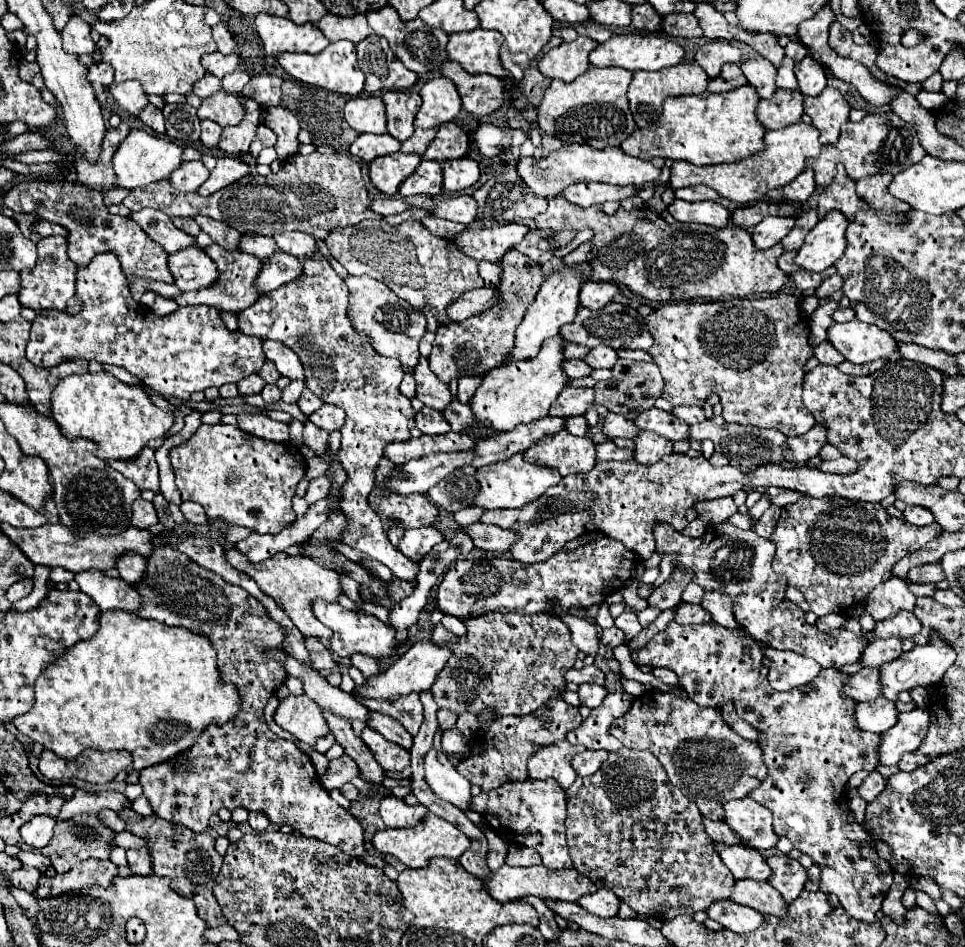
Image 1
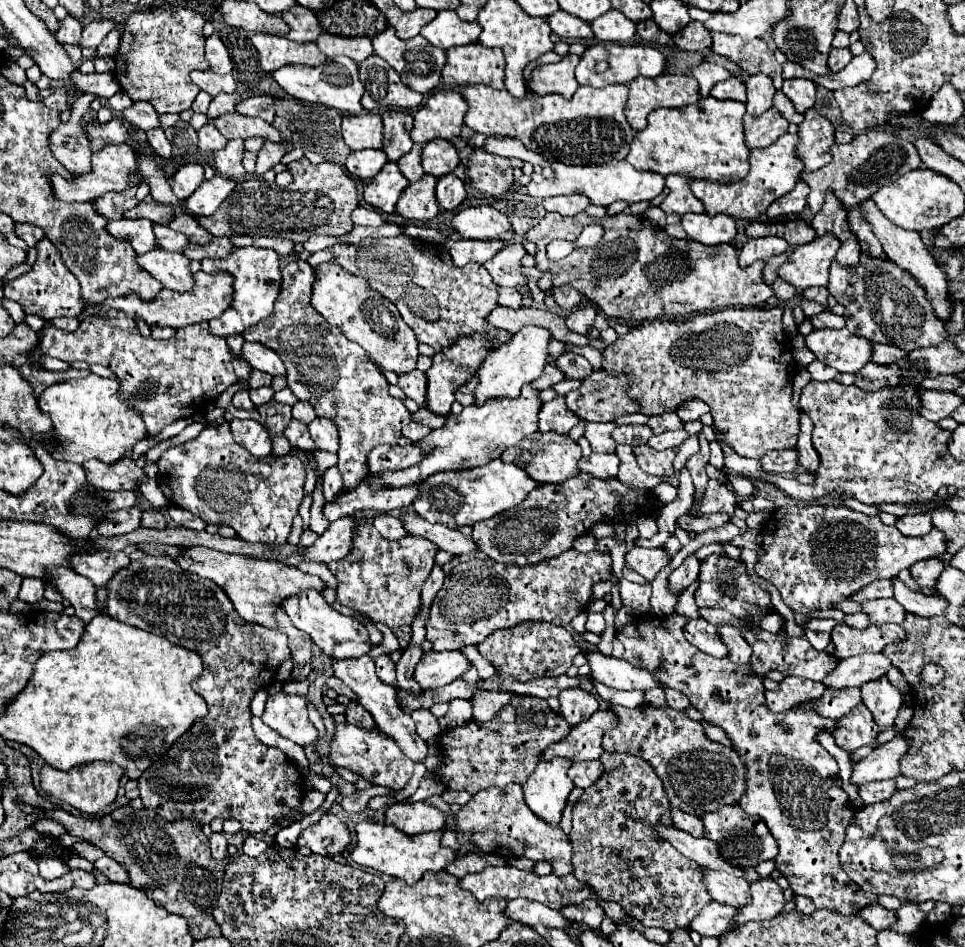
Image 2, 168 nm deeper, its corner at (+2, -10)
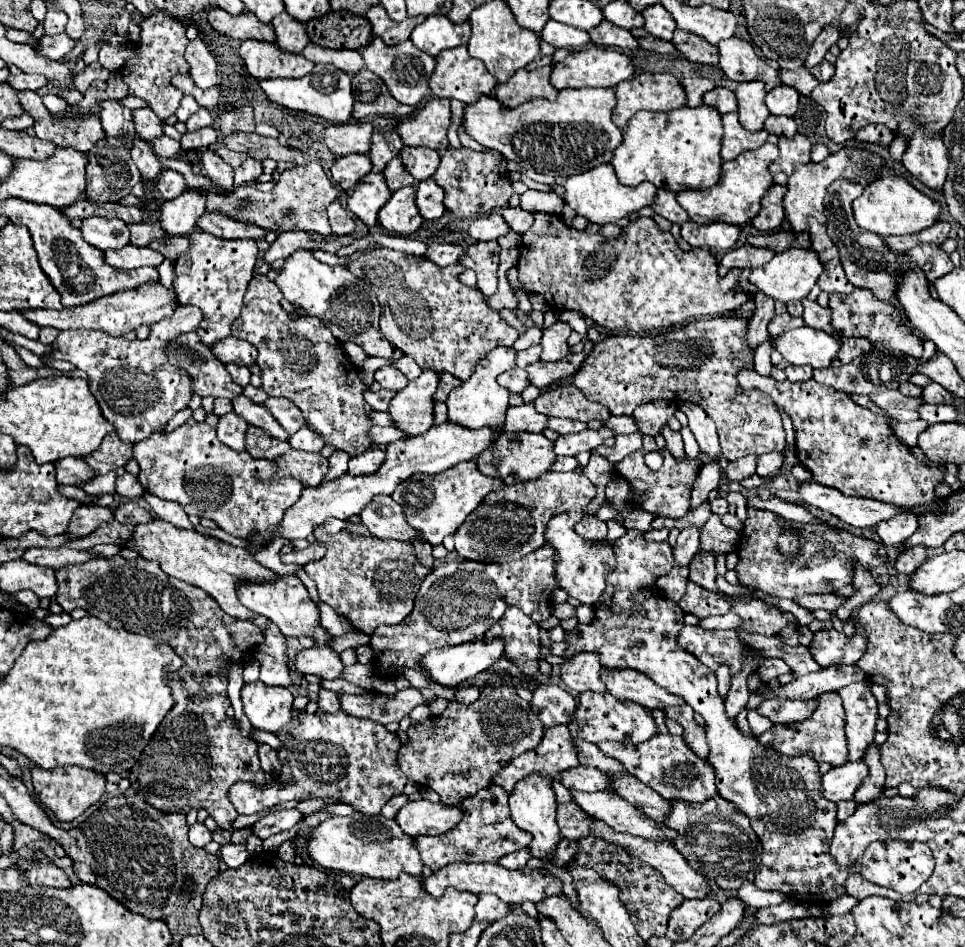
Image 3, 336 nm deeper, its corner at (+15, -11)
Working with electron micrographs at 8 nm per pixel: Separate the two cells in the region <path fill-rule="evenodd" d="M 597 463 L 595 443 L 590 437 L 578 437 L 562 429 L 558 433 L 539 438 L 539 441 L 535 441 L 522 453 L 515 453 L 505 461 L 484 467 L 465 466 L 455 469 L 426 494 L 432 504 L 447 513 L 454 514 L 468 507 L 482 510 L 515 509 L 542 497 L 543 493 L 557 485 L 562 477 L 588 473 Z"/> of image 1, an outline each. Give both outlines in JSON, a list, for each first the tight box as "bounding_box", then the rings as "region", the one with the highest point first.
[{"bounding_box":[522,429,598,477],"region":[[[565,429],[547,434],[522,451],[524,461],[556,469],[562,477],[588,473],[598,463],[590,437],[571,435]]]},{"bounding_box":[427,453,562,513],"region":[[[515,453],[505,461],[484,465],[484,467],[465,466],[448,473],[437,485],[427,491],[428,500],[435,506],[456,513],[472,507],[482,510],[515,509],[527,505],[527,502],[542,497],[547,489],[557,485],[562,475],[555,468],[542,467],[524,461],[522,453]]]}]

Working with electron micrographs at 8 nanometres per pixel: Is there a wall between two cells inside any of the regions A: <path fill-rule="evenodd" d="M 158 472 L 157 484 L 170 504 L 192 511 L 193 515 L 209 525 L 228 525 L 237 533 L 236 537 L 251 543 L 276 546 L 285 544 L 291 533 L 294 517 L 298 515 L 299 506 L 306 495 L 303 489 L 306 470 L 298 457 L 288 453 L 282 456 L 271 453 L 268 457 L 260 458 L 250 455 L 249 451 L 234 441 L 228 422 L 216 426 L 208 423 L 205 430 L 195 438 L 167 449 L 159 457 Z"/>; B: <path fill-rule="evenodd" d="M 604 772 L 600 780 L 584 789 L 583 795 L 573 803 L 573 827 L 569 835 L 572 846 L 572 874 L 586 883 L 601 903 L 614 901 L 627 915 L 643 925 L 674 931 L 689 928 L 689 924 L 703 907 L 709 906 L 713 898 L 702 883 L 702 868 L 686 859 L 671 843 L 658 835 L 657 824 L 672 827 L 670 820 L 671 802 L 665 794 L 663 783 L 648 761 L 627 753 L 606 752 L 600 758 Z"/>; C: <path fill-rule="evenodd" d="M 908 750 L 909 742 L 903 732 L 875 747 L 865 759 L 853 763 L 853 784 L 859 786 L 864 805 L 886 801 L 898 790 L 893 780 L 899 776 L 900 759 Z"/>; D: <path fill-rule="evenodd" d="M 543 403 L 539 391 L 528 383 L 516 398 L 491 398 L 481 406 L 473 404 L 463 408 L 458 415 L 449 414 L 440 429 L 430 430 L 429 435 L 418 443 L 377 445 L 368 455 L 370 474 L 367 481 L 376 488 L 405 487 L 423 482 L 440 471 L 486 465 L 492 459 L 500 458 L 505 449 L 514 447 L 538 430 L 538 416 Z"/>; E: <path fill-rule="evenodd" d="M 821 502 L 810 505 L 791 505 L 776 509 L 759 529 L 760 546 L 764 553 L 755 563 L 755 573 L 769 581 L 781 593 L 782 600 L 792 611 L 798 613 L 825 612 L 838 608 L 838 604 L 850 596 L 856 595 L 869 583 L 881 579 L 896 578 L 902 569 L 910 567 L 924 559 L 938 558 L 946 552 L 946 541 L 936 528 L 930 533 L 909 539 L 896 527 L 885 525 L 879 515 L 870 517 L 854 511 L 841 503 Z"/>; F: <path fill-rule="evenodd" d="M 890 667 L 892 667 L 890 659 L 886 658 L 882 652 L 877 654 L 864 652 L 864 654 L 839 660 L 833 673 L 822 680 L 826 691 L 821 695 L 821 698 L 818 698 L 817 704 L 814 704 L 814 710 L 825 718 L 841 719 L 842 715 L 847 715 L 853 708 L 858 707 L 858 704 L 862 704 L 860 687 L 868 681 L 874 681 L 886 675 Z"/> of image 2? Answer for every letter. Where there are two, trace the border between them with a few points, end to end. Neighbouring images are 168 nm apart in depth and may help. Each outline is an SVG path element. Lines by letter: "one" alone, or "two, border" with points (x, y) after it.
A: one
B: one
C: two, border (892, 781), (871, 781), (859, 786)
D: two, border (415, 443), (425, 451), (421, 460), (407, 468), (370, 474)
E: one
F: two, border (859, 687), (842, 688), (826, 688)

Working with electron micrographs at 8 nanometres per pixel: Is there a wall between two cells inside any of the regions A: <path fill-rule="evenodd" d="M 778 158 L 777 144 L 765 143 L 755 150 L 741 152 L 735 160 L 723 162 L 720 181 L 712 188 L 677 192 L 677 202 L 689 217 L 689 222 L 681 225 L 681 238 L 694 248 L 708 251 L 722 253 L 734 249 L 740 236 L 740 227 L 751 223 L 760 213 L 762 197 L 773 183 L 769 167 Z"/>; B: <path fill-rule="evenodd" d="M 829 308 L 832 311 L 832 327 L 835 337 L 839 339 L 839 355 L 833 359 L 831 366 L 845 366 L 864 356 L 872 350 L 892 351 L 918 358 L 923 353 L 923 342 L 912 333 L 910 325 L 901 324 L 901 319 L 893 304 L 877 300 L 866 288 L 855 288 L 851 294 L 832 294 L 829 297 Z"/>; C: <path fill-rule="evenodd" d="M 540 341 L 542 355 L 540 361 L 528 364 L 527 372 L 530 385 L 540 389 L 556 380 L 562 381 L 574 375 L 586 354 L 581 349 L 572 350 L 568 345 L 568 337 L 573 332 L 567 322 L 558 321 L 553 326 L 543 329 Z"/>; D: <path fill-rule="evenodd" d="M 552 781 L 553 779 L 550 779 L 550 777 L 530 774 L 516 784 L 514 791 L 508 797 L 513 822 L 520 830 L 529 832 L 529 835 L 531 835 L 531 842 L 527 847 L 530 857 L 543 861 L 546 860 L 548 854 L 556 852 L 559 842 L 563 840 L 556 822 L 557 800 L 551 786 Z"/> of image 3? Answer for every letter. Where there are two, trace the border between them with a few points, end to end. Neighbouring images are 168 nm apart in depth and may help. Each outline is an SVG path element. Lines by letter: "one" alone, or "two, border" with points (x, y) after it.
A: two, border (689, 221), (703, 224), (723, 221), (725, 223), (733, 223), (739, 227)
B: two, border (838, 338), (840, 336), (863, 337), (875, 348)
C: two, border (572, 350), (562, 359), (540, 361)
D: one

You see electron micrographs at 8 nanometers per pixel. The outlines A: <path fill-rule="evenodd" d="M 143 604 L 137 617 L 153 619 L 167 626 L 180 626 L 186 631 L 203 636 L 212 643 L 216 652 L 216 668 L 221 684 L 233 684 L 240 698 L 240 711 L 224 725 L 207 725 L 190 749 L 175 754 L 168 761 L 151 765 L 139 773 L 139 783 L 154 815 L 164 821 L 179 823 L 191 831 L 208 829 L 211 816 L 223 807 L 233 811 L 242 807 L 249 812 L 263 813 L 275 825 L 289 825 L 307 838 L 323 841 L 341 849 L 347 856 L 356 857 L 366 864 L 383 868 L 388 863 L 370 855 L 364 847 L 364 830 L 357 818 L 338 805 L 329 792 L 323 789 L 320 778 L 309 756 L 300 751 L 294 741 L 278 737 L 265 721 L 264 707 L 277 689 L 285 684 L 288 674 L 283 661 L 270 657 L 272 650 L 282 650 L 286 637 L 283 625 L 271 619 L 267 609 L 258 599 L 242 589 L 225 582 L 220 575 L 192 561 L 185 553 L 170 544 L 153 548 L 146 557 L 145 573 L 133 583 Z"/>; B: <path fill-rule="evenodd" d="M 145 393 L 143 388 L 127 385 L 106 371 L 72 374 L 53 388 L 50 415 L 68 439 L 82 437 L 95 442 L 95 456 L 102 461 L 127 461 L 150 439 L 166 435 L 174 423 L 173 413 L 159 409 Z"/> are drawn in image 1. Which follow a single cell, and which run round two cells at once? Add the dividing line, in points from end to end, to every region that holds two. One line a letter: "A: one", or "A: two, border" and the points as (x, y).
A: one
B: one

